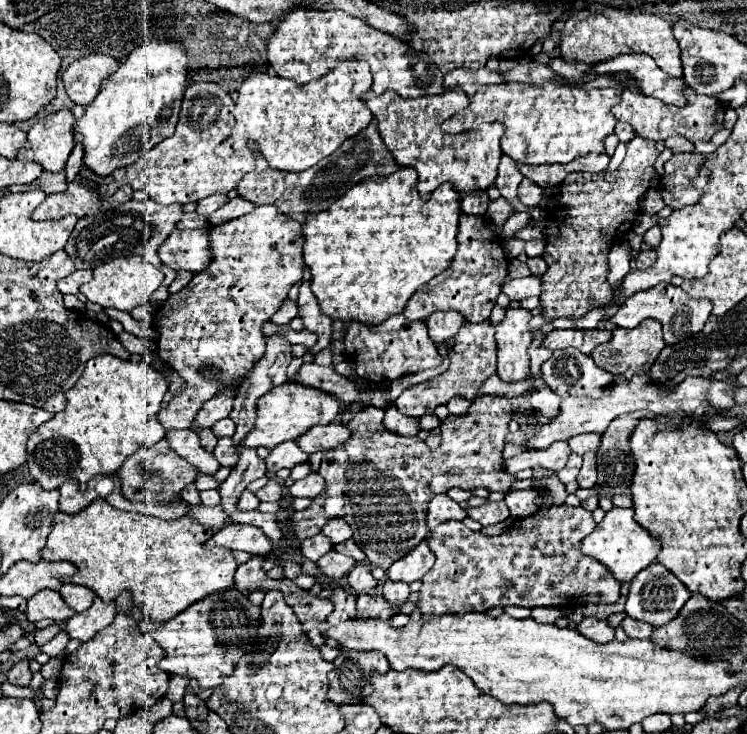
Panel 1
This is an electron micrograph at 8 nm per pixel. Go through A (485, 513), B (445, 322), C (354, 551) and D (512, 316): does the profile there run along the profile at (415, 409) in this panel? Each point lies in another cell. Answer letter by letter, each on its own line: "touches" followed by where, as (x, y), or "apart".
A: apart
B: touches (458, 331)
C: apart
D: touches (495, 348)

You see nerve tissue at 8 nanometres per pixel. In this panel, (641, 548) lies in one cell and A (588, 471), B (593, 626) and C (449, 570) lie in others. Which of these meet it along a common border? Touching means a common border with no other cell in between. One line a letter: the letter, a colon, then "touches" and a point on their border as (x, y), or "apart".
A: apart
B: apart
C: touches (594, 558)

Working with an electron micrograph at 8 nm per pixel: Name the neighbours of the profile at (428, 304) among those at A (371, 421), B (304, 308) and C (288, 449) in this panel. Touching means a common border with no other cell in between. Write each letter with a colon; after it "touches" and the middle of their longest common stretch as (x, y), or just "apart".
A: apart
B: apart
C: apart

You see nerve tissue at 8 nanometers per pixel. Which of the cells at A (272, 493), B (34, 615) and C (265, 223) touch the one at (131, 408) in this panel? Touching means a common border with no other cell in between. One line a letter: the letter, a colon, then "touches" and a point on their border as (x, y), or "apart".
A: apart
B: apart
C: touches (160, 421)

